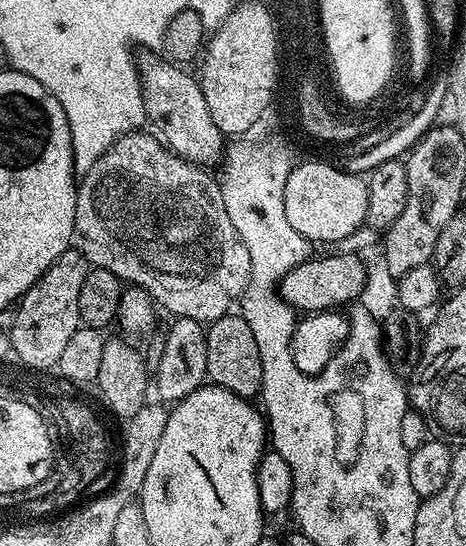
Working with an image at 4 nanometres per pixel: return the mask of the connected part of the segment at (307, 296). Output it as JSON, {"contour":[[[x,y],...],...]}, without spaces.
{"contour":[[[332,252],[326,256],[310,256],[283,277],[278,287],[281,298],[298,312],[319,312],[342,308],[346,302],[356,302],[363,292],[366,276],[365,259],[360,254]]]}

